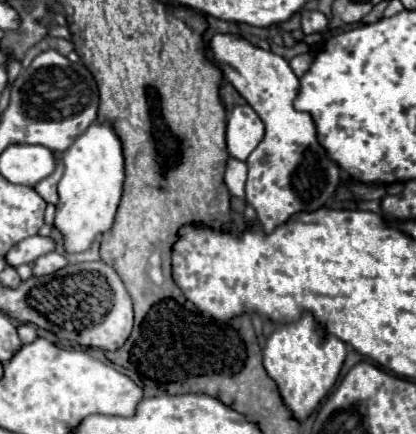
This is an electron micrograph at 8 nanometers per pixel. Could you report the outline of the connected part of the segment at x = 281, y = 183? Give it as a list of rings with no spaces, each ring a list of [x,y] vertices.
[[[215,35],[211,39],[211,53],[223,69],[225,79],[247,99],[265,125],[265,137],[247,157],[249,173],[245,183],[245,197],[255,209],[263,233],[271,233],[297,213],[311,213],[325,207],[337,193],[341,169],[319,145],[311,115],[293,107],[299,79],[289,63],[281,55],[253,47],[237,35]]]

